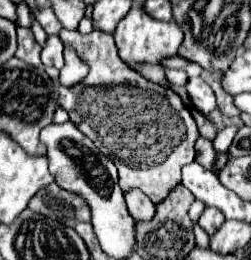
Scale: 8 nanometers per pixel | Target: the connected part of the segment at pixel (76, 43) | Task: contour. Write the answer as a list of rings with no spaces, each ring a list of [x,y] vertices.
[[[61,30],[59,38],[63,44],[73,46],[91,66],[79,84],[59,88],[59,106],[67,110],[71,122],[117,166],[121,190],[139,188],[153,202],[161,202],[169,190],[181,184],[181,168],[195,160],[199,130],[191,112],[175,92],[163,86],[161,92],[157,92],[157,84],[129,70],[129,66],[121,62],[111,34],[95,30],[83,36]]]

